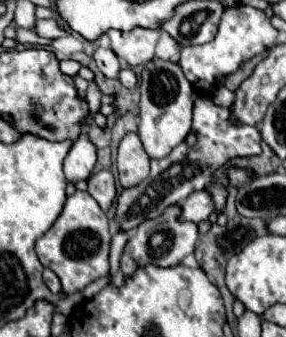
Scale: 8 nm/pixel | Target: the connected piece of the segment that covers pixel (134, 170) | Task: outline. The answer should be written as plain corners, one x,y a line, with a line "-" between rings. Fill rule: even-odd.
128,132
118,146
118,174
124,188
132,188
150,174
150,156
136,132

